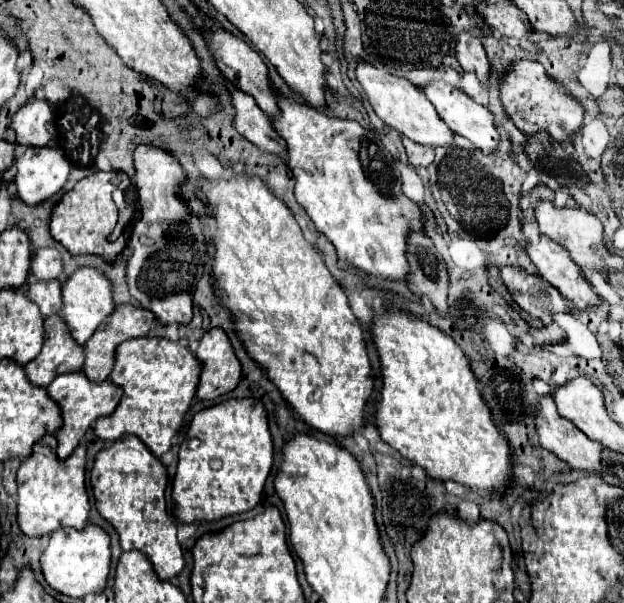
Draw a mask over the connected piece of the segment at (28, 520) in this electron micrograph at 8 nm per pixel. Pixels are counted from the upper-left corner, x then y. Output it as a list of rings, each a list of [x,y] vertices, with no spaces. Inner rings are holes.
[[[46,435],[34,447],[34,453],[22,461],[16,481],[18,481],[18,525],[26,537],[44,537],[60,527],[84,529],[88,523],[90,499],[84,485],[86,477],[86,447],[80,445],[72,451],[66,461],[56,457],[56,439]]]

